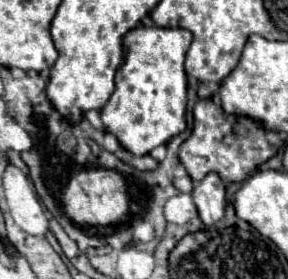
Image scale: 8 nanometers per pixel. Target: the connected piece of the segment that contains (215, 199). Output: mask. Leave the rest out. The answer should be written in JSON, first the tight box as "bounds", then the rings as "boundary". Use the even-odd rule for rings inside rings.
{"bounds":[192,173,226,227],"boundary":[[[208,173],[200,183],[196,183],[192,197],[204,225],[210,227],[218,219],[222,219],[226,207],[226,189],[216,173]]]}

